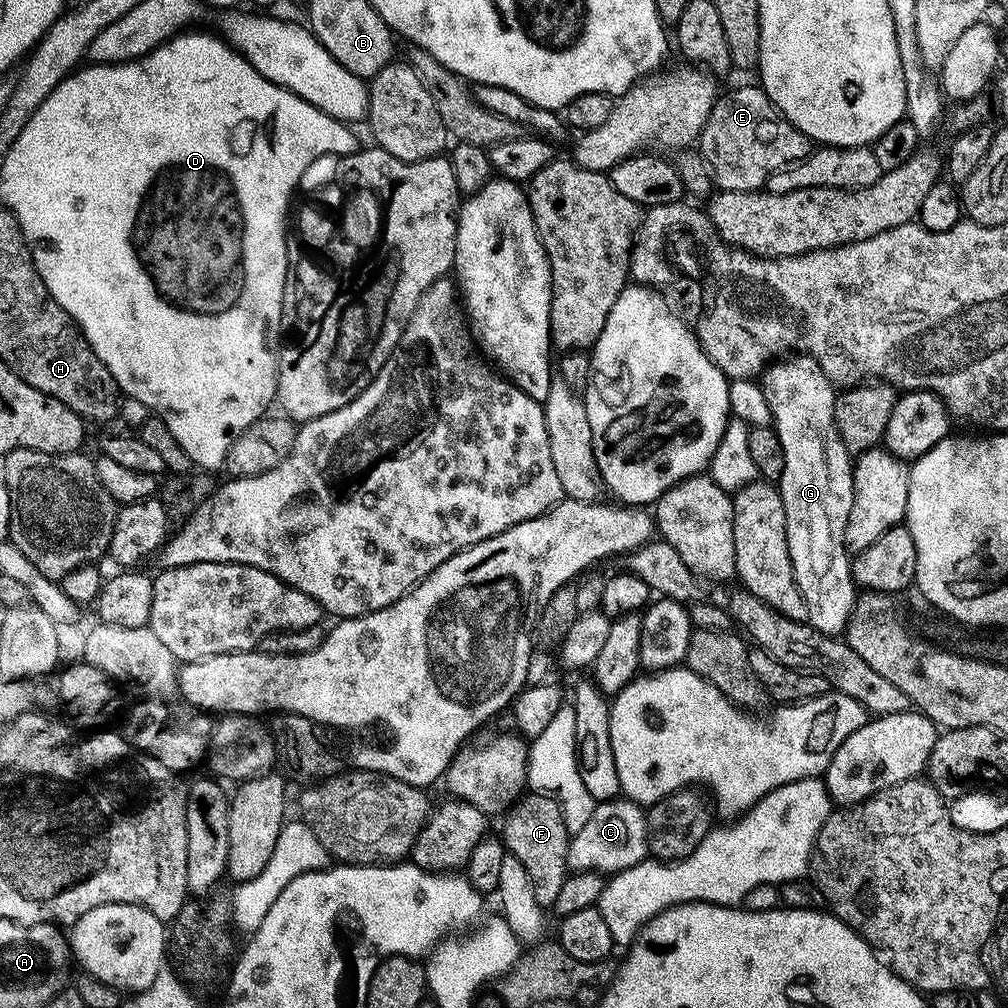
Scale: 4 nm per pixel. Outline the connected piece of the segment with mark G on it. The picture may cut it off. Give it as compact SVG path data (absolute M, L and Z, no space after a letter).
M789 356L792 356L789 360L781 359L773 363L762 376L762 387L772 411L772 424L782 442L782 454L786 454L786 470L782 470L782 478L778 481L782 506L786 510L786 542L790 550L790 562L794 566L794 578L806 602L807 623L822 634L839 637L847 629L858 595L857 586L852 580L850 553L844 544L846 522L850 518L850 506L856 493L852 489L854 456L836 429L834 410L838 392L832 381L826 378L813 356Z

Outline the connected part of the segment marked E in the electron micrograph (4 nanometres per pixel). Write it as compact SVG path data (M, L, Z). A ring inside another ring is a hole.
M759 86L736 88L725 96L723 93L710 110L710 118L698 141L699 155L708 166L713 185L726 192L763 189L770 174L804 160L813 150L813 141L777 112Z

